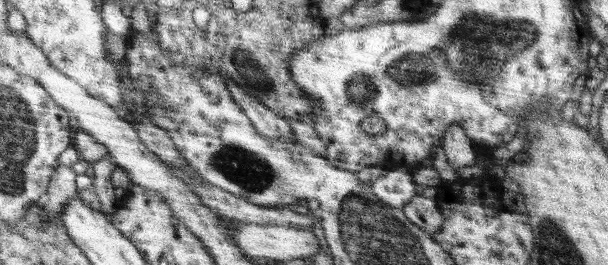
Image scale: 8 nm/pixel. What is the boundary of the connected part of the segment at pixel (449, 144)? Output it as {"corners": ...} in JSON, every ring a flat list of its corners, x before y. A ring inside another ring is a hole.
{"corners":[[451,124,443,136,442,145,447,162,455,171,459,168,466,170,475,163,477,150,461,126]]}

